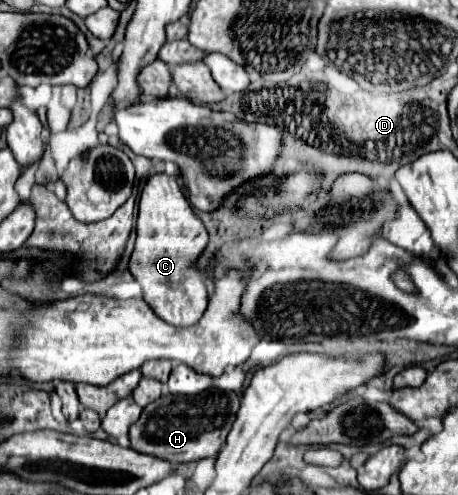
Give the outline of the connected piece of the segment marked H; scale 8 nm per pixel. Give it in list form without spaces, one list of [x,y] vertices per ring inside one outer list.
[[[210,388],[198,396],[164,394],[142,410],[138,422],[130,426],[130,442],[136,452],[150,454],[172,464],[216,456],[226,442],[226,434],[238,414],[240,396],[236,392]]]

